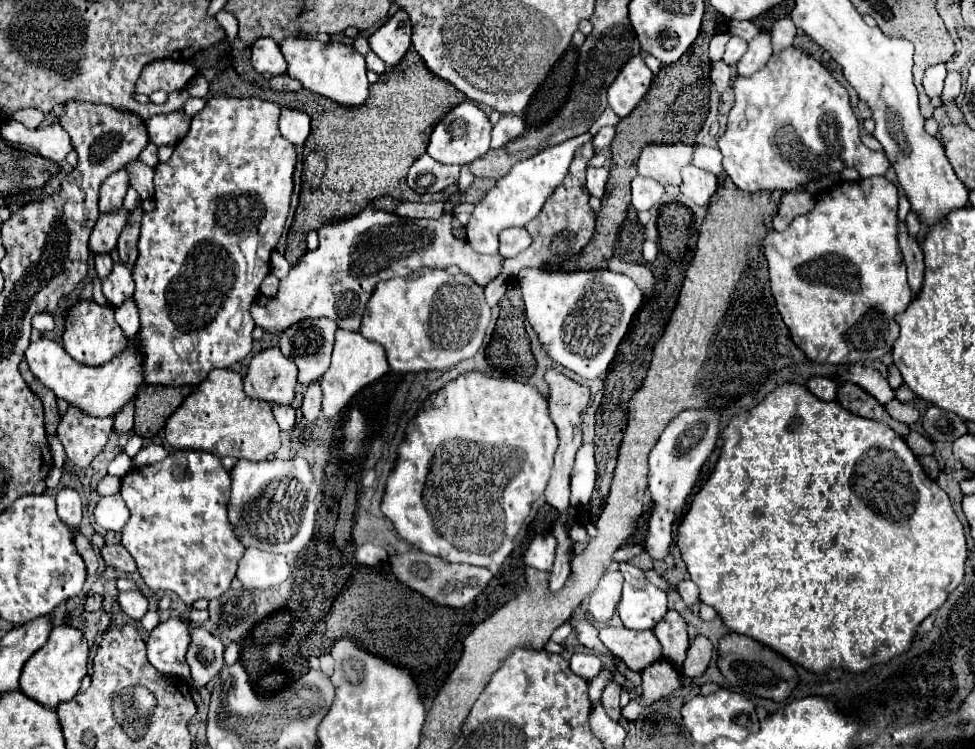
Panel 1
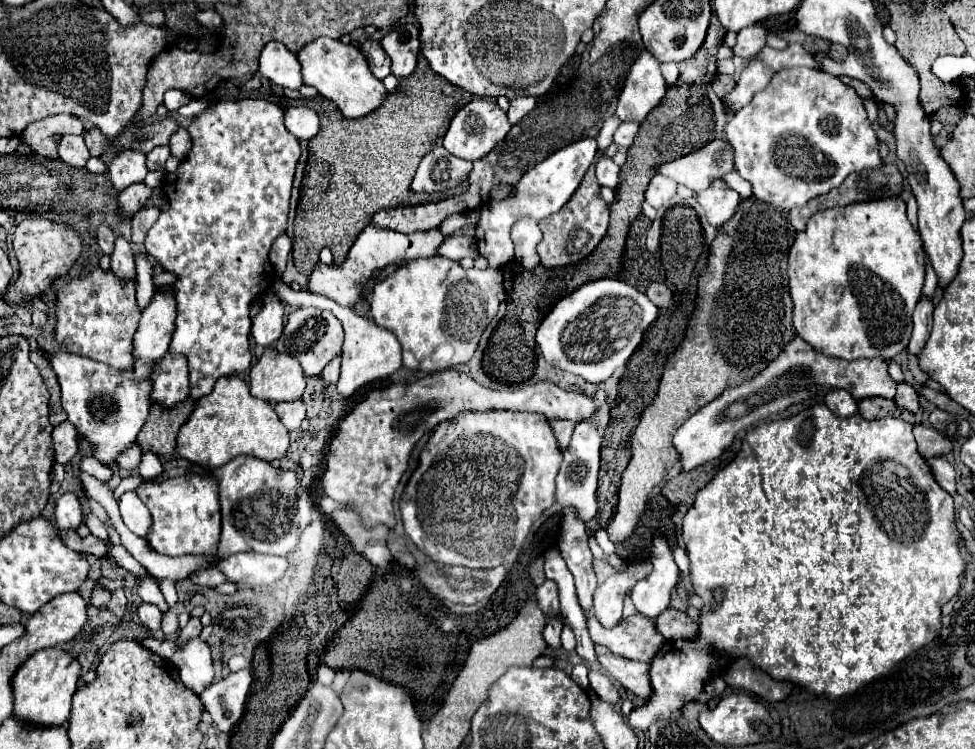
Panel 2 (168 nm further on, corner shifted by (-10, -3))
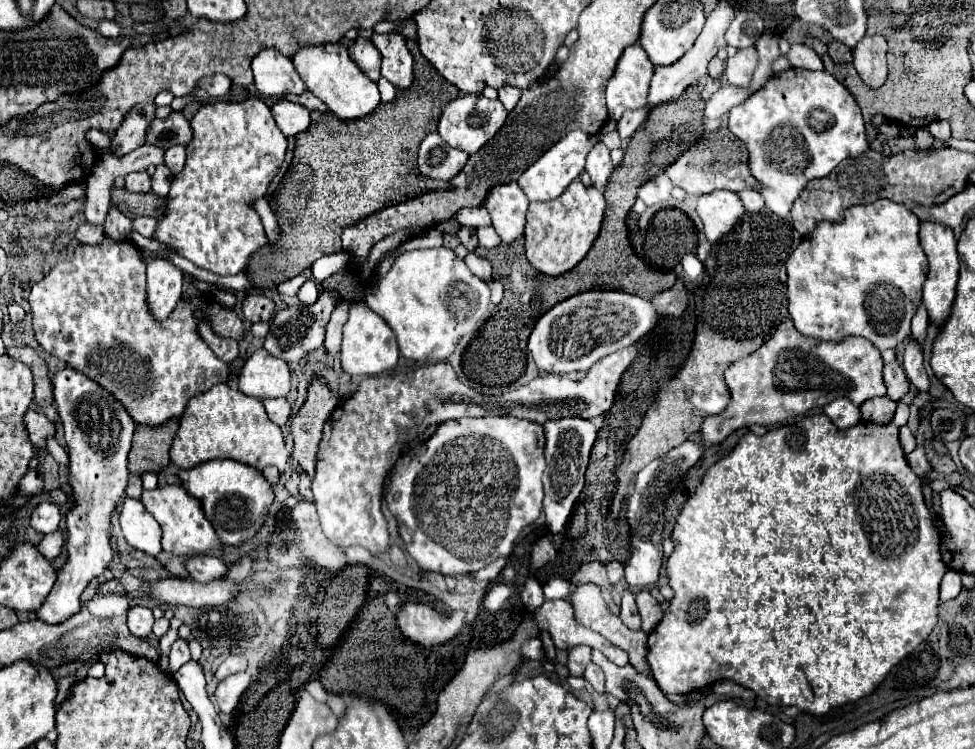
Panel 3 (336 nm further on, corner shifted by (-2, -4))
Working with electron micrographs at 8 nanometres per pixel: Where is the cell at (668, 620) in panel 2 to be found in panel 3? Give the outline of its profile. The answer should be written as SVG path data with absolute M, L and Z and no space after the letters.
M639 590L635 600L637 600L639 616L641 616L641 630L649 634L657 626L657 620L661 620L663 610L659 602L649 594L649 590Z

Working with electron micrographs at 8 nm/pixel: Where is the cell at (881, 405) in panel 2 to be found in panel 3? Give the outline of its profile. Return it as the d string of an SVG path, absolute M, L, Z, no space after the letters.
M879 396L871 398L861 406L861 414L865 422L875 422L875 424L889 424L893 420L897 404L889 396Z

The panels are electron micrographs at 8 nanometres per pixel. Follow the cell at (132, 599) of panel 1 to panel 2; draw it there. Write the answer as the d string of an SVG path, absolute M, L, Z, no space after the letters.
M141 603L141 605L137 607L137 617L139 617L139 621L141 621L147 629L151 629L151 631L159 629L159 625L161 625L161 611L159 611L159 607L153 605L153 603Z

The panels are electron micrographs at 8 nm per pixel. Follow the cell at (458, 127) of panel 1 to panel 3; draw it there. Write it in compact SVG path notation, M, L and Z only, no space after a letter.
M465 94L443 108L437 130L449 146L473 154L499 132L499 128L505 124L505 118L507 110L499 100L487 100L481 94Z

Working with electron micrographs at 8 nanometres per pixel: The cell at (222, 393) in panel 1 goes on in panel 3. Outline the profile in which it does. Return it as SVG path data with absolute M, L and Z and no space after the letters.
M225 382L189 400L179 418L179 430L171 446L171 462L177 468L187 470L215 458L231 458L257 470L265 470L267 466L283 468L289 460L281 428L269 420L263 402L245 396L241 390Z

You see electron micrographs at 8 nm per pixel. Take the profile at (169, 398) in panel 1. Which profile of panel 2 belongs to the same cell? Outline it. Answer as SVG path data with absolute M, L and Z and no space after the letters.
M187 397L173 407L153 403L153 407L149 409L147 423L141 427L137 435L141 451L153 451L155 455L173 455L175 435L179 427L189 419L193 407L193 397Z

